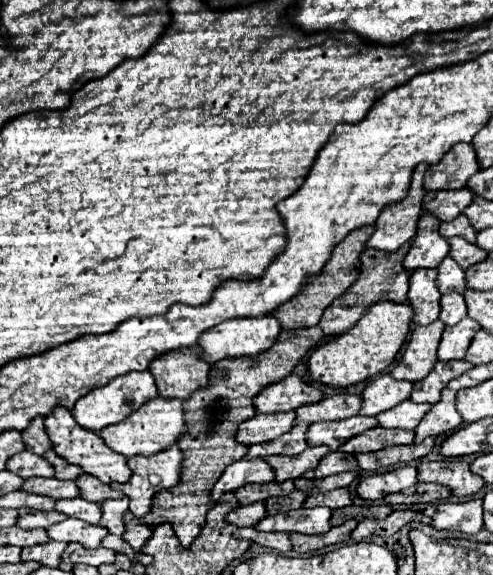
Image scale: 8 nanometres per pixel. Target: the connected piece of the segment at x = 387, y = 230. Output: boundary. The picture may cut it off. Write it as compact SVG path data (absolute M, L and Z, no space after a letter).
M420 163L414 169L408 195L402 201L392 203L392 207L382 209L382 213L376 219L376 231L368 239L366 247L394 253L416 235L416 223L422 213L422 197L424 197L422 179L426 169L428 165Z

